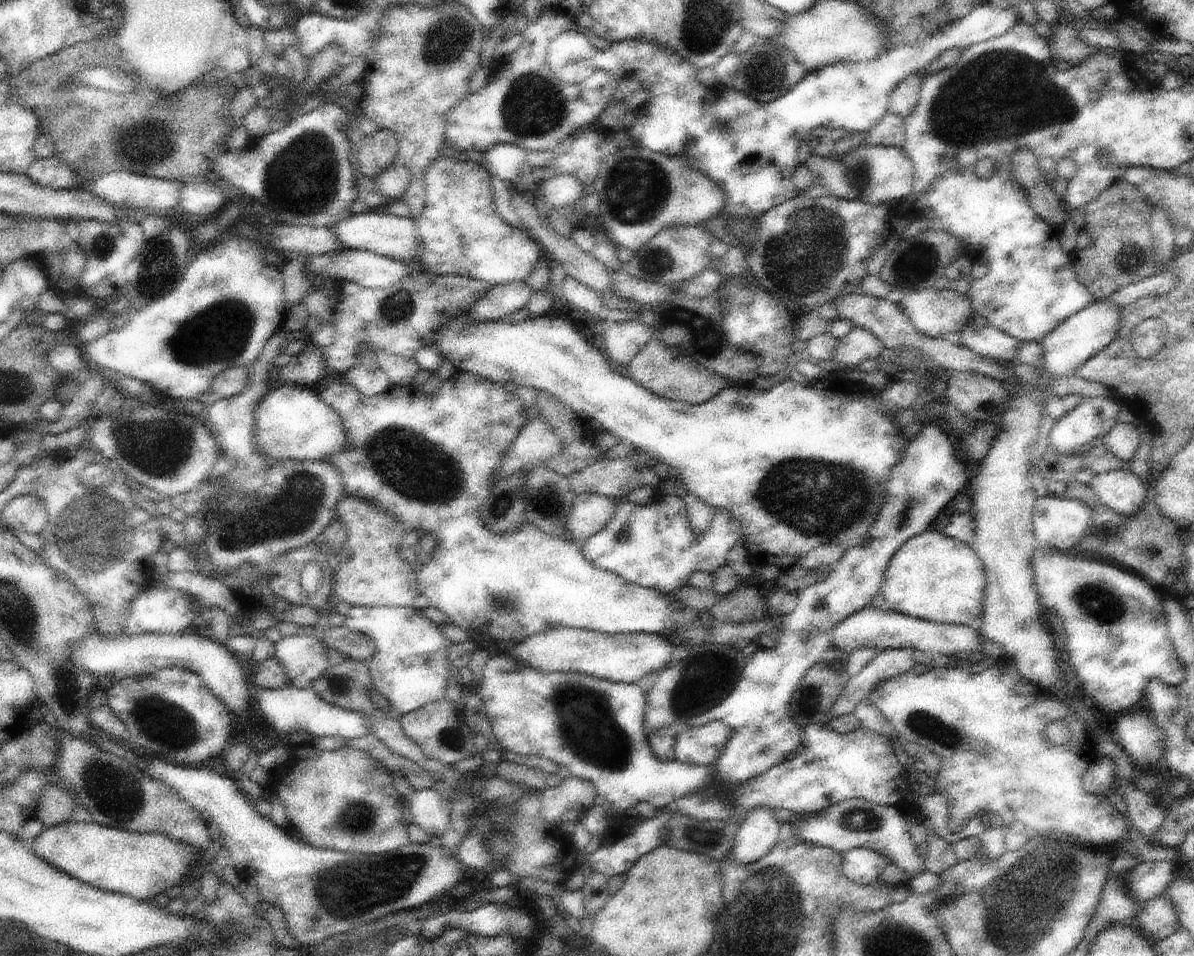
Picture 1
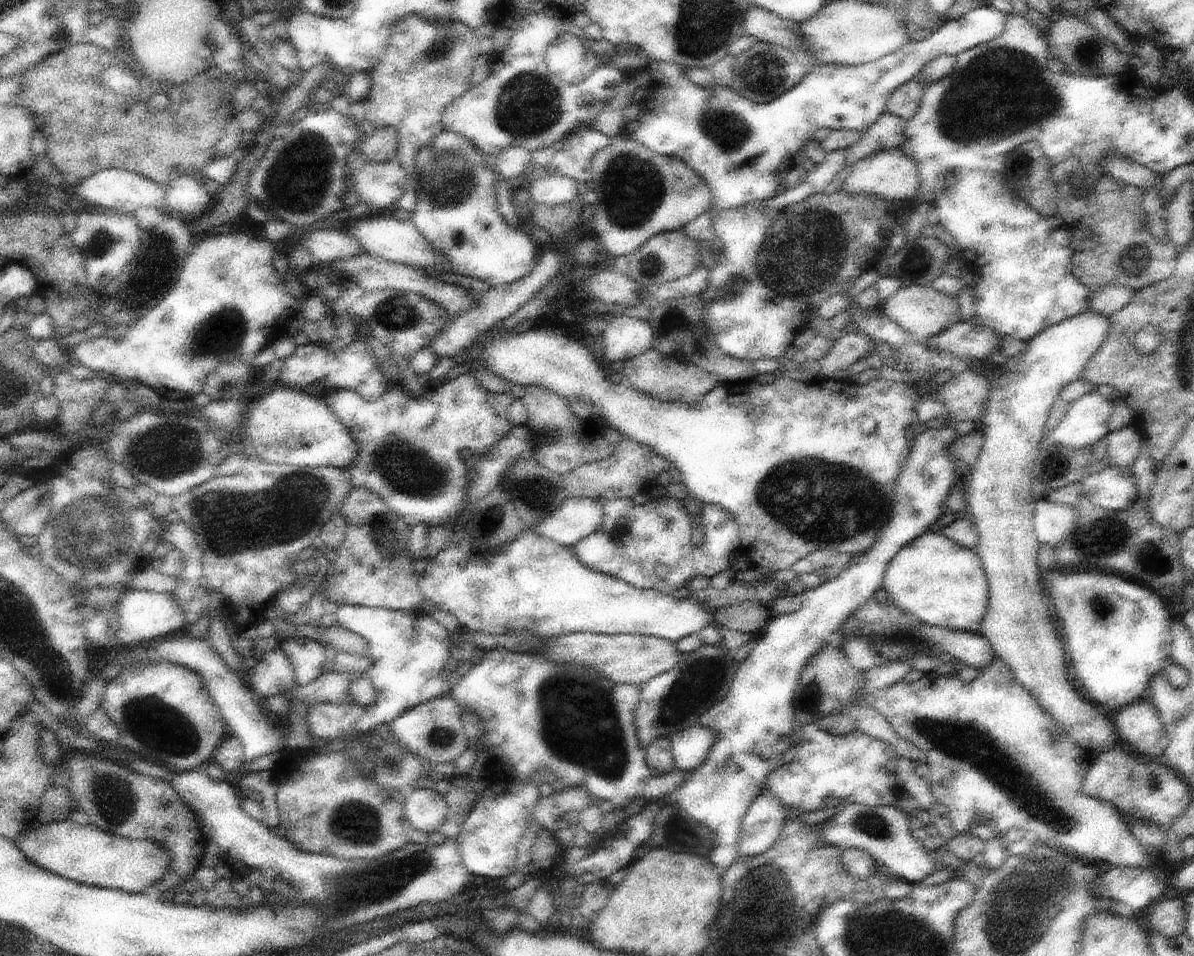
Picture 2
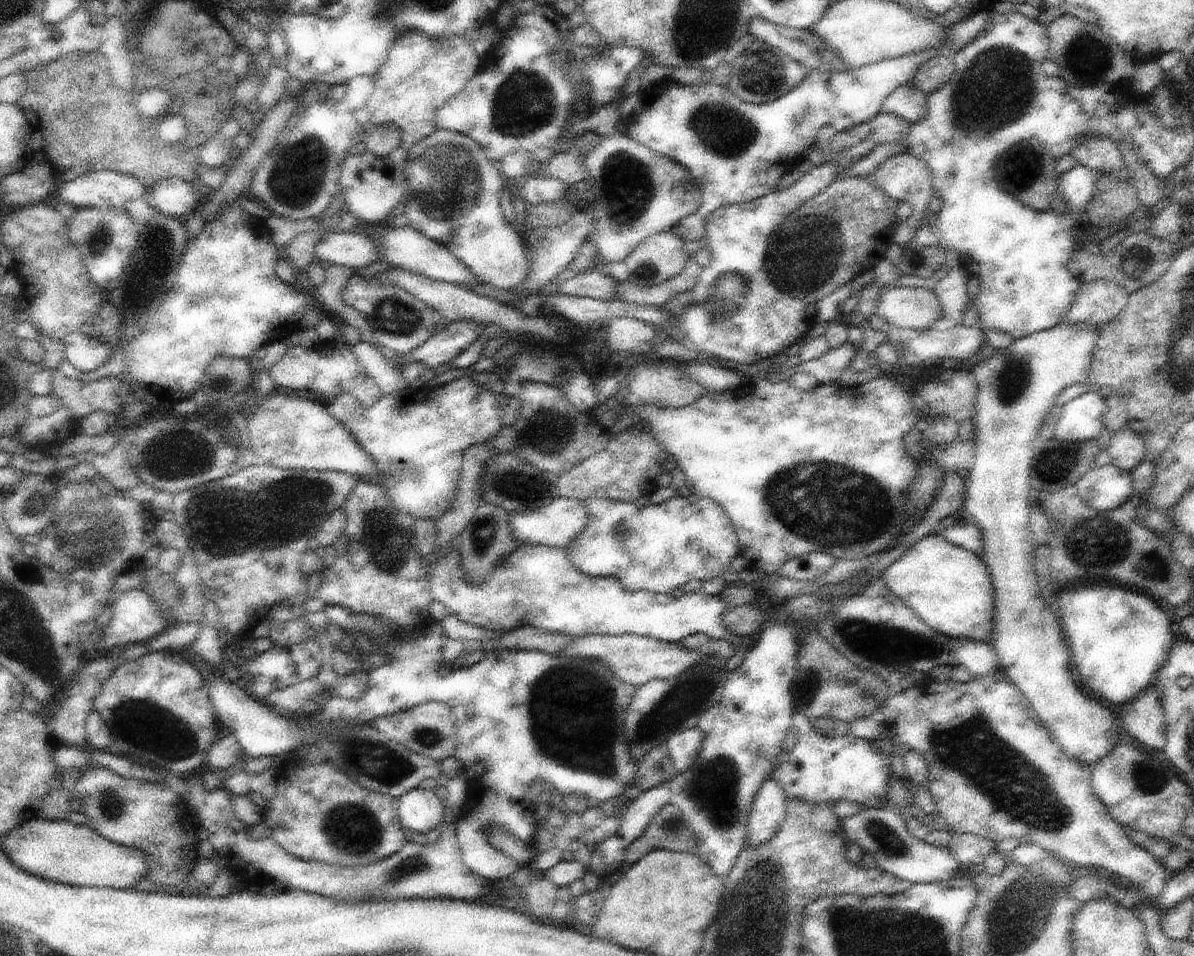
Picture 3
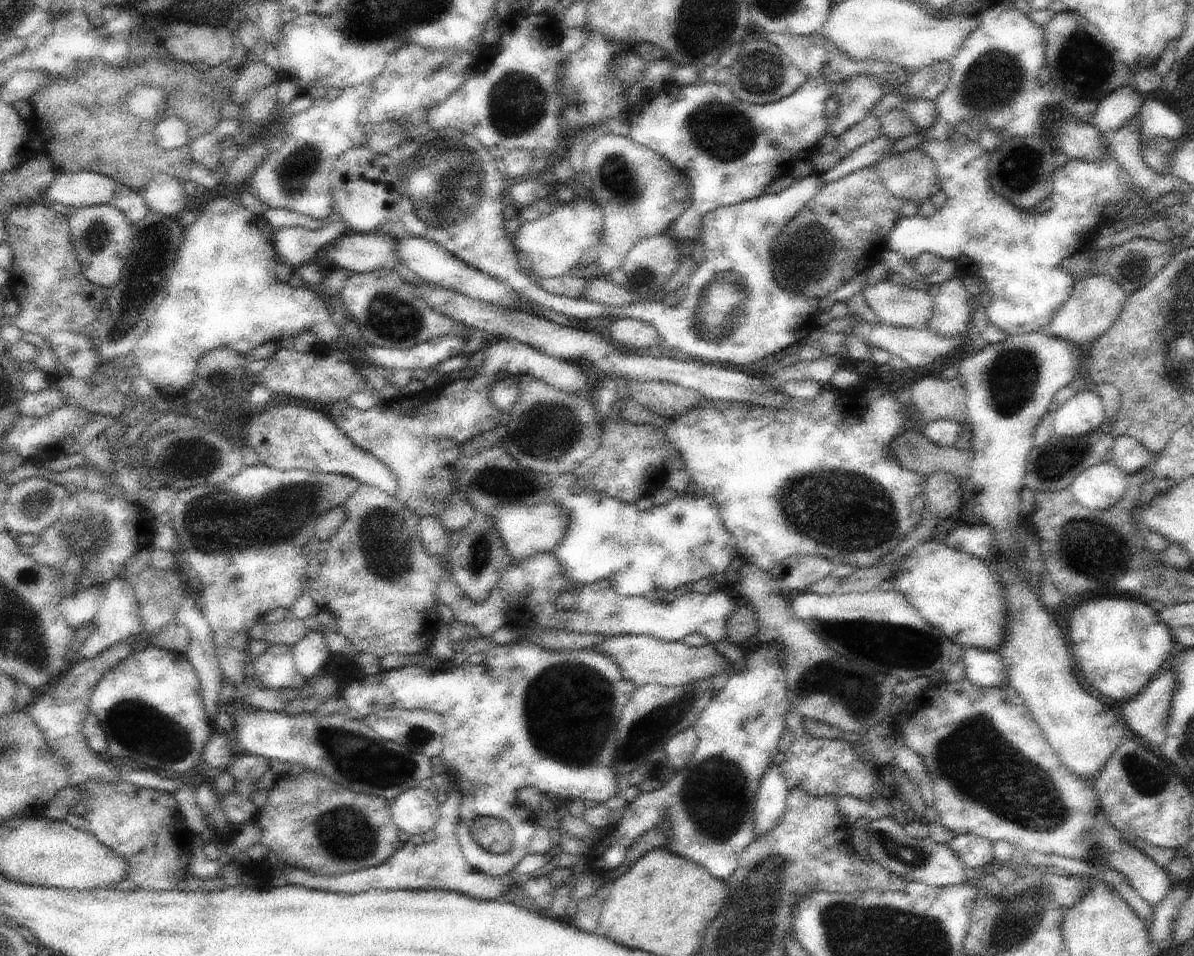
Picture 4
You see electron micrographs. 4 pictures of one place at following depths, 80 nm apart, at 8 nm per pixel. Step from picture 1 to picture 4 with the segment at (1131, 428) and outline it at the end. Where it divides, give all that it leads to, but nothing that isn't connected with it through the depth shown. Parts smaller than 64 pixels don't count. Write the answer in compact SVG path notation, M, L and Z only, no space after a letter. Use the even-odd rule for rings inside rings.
M1130 435L1119 436L1111 448L1110 462L1114 462L1129 476L1143 471L1150 464L1154 464L1155 460L1156 457L1152 456L1138 439Z

